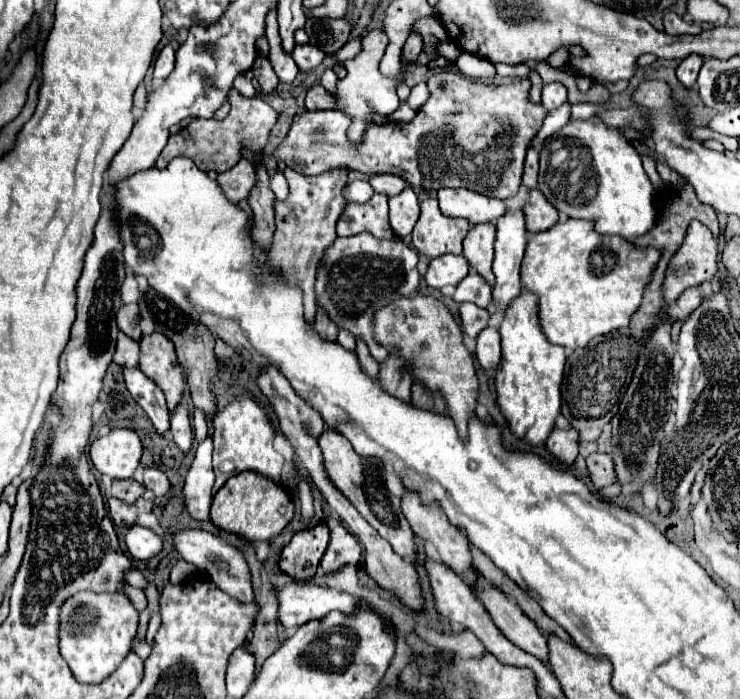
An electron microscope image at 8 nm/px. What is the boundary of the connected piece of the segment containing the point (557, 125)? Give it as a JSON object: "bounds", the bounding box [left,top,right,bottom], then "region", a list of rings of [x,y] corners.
{"bounds":[536,101,570,143],"region":[[[566,101],[562,107],[558,107],[554,111],[548,111],[548,115],[544,119],[544,125],[538,131],[538,135],[536,135],[536,141],[544,143],[552,133],[556,133],[558,129],[562,129],[568,123],[568,119],[570,119],[570,103]]]}

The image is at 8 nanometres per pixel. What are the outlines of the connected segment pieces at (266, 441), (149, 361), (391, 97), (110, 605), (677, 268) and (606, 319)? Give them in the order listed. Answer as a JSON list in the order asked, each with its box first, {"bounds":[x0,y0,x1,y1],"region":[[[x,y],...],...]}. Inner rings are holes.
[{"bounds":[213,395,284,495],"region":[[[248,395],[236,397],[214,417],[214,473],[213,495],[228,481],[232,473],[258,471],[264,477],[280,479],[284,457],[274,449],[274,423],[268,413]]]},{"bounds":[140,333,184,411],"region":[[[162,333],[144,335],[140,339],[140,371],[152,379],[166,395],[168,409],[174,411],[184,395],[184,369],[180,367],[174,345]]]},{"bounds":[334,29,400,145],"region":[[[382,29],[368,31],[368,35],[362,37],[362,49],[360,49],[360,53],[356,57],[344,61],[344,67],[348,71],[348,75],[344,79],[338,79],[338,83],[336,83],[336,93],[334,93],[336,109],[350,117],[350,127],[346,131],[346,137],[354,145],[358,145],[362,141],[366,129],[376,123],[372,119],[374,113],[376,115],[382,115],[382,117],[388,117],[400,105],[400,99],[396,95],[398,79],[384,77],[380,73],[380,69],[378,69],[380,59],[382,59],[382,55],[386,51],[386,45],[388,45],[388,39],[386,39],[386,33]]]},{"bounds":[60,591,138,683],"region":[[[80,591],[62,605],[62,633],[60,633],[60,653],[72,669],[80,683],[100,683],[110,675],[128,655],[132,647],[132,637],[136,635],[138,613],[132,601],[120,593],[90,593]],[[98,619],[100,629],[94,629]]]},{"bounds":[664,221,718,301],"region":[[[692,221],[692,225],[688,227],[688,233],[686,233],[686,239],[684,239],[682,247],[678,249],[678,253],[674,255],[674,259],[670,261],[668,271],[666,271],[666,279],[664,279],[666,299],[674,301],[684,289],[712,281],[718,275],[716,255],[718,255],[718,239],[700,221]]]},{"bounds":[520,189,662,349],"region":[[[538,189],[530,191],[524,213],[526,227],[534,235],[530,235],[520,277],[522,285],[540,297],[538,315],[548,341],[578,349],[586,347],[596,335],[628,325],[642,303],[644,289],[652,281],[662,251],[626,243],[618,235],[602,237],[594,231],[594,223],[586,223],[586,219],[558,221],[556,207]]]}]

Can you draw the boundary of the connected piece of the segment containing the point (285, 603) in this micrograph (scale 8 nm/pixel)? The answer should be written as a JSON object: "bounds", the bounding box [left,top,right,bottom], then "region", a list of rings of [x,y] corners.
{"bounds":[276,583,368,627],"region":[[[288,583],[286,586],[276,588],[276,596],[278,600],[278,609],[280,609],[280,621],[284,627],[300,627],[308,621],[320,621],[324,619],[330,611],[340,611],[344,615],[354,615],[360,607],[368,605],[362,597],[358,595],[350,595],[350,593],[342,593],[336,591],[332,587],[318,587],[318,585],[310,585],[310,583]]]}

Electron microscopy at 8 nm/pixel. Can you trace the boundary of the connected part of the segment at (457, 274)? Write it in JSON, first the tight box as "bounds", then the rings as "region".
{"bounds":[424,255,470,289],"region":[[[442,255],[432,259],[424,281],[432,289],[442,289],[444,285],[458,285],[470,273],[468,261],[462,255]]]}

